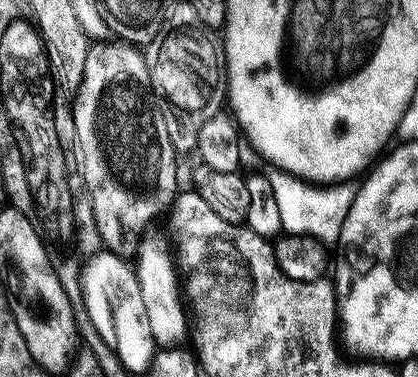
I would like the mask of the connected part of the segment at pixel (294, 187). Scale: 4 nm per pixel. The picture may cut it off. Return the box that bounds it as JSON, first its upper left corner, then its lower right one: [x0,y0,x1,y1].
[267,167,358,247]

